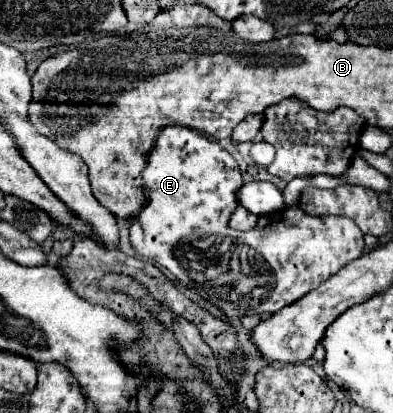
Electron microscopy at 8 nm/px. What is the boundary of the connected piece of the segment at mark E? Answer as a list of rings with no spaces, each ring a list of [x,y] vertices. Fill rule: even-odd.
[[[167,126],[161,130],[151,154],[149,154],[149,160],[147,160],[147,168],[142,172],[143,184],[145,186],[145,192],[148,196],[149,204],[145,204],[141,208],[141,212],[133,218],[133,224],[131,224],[131,244],[135,248],[135,252],[139,256],[143,256],[145,260],[153,260],[157,266],[165,268],[171,276],[177,278],[177,282],[185,288],[193,288],[197,290],[199,296],[203,296],[205,300],[213,302],[215,306],[219,306],[229,318],[233,316],[249,316],[249,314],[263,314],[263,312],[277,312],[289,304],[293,304],[295,300],[303,298],[307,292],[315,290],[319,284],[323,284],[329,276],[337,274],[345,264],[357,260],[363,250],[365,250],[365,242],[363,242],[363,232],[359,230],[359,226],[355,222],[351,222],[351,218],[347,216],[309,216],[305,214],[299,206],[291,206],[287,210],[279,210],[275,214],[269,216],[269,226],[265,228],[255,228],[255,230],[249,230],[249,232],[239,232],[239,230],[233,230],[229,226],[229,218],[233,214],[233,210],[237,208],[237,192],[239,188],[243,186],[243,180],[241,180],[241,172],[239,172],[239,166],[237,162],[233,160],[233,156],[229,152],[225,152],[215,140],[209,140],[205,138],[203,134],[195,132],[195,130],[189,130],[185,126]]]

